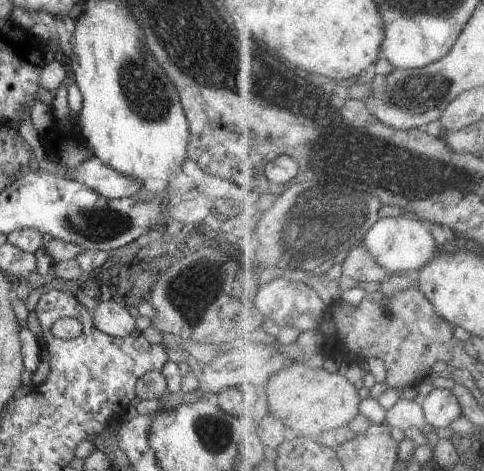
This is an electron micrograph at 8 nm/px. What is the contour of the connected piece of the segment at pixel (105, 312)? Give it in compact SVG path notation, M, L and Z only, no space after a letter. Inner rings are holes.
M100 301L90 312L93 325L107 335L123 337L138 331L135 318L119 302Z

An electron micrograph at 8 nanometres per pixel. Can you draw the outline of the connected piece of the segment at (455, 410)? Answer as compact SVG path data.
M434 388L422 403L428 420L434 428L449 427L452 422L463 416L463 403L452 389Z

